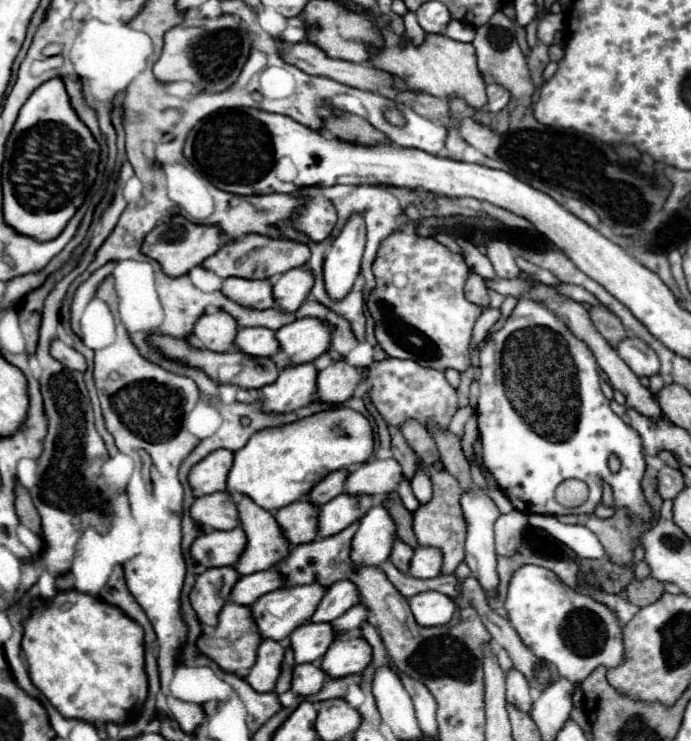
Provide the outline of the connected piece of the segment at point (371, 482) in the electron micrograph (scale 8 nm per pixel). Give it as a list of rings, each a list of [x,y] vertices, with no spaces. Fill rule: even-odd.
[[[373,459],[363,463],[363,467],[349,473],[345,481],[345,491],[349,495],[369,493],[369,495],[389,495],[397,489],[403,479],[401,465],[395,459]]]

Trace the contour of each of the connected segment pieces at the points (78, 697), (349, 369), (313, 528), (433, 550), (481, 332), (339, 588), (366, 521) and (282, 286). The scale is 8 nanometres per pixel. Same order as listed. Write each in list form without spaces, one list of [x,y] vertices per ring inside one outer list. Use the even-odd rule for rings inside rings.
[[[65,591],[49,603],[35,601],[33,615],[25,621],[23,653],[33,685],[65,719],[121,725],[135,717],[147,699],[141,625],[87,593]],[[131,649],[135,649],[135,659],[131,659]]]
[[[337,357],[329,367],[319,371],[317,399],[331,405],[347,401],[353,395],[355,387],[365,379],[365,375],[367,369],[357,369],[343,357]]]
[[[307,499],[281,507],[275,513],[277,523],[281,525],[285,537],[293,545],[311,543],[317,537],[317,517],[319,517],[319,507]]]
[[[419,547],[411,559],[411,577],[417,579],[431,579],[441,575],[443,553],[437,547]]]
[[[485,309],[485,313],[477,319],[475,329],[473,329],[473,341],[471,341],[471,351],[475,349],[475,345],[487,335],[487,331],[501,319],[501,309]]]
[[[337,581],[327,589],[327,593],[325,593],[323,601],[319,603],[319,607],[317,607],[315,615],[311,617],[311,621],[315,621],[315,623],[333,621],[357,603],[359,603],[357,585],[353,585],[351,581]]]
[[[375,505],[359,521],[351,543],[351,559],[363,565],[381,565],[389,559],[397,539],[397,525],[383,505]]]
[[[305,267],[289,269],[287,273],[279,275],[273,283],[273,295],[277,301],[277,307],[281,311],[297,311],[305,297],[309,295],[315,279],[313,273]]]

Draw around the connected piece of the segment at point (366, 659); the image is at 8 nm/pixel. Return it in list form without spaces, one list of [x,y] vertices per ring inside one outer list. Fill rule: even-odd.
[[[339,637],[325,653],[321,669],[333,679],[355,675],[361,673],[371,663],[371,657],[373,657],[373,649],[365,639]]]

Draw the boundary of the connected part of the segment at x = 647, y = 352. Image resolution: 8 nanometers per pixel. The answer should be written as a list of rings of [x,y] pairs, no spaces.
[[[627,337],[625,341],[621,341],[617,353],[637,377],[653,377],[659,373],[659,361],[653,349],[649,349],[649,345],[637,341],[635,337]]]

